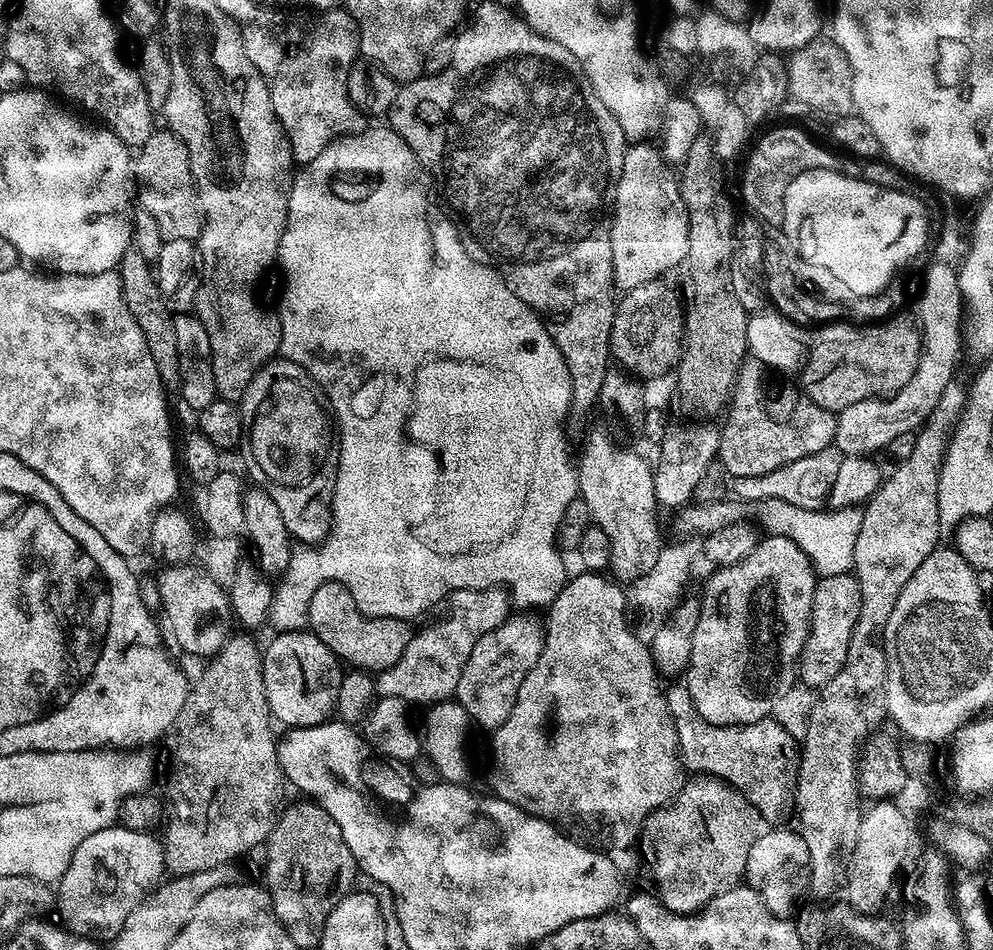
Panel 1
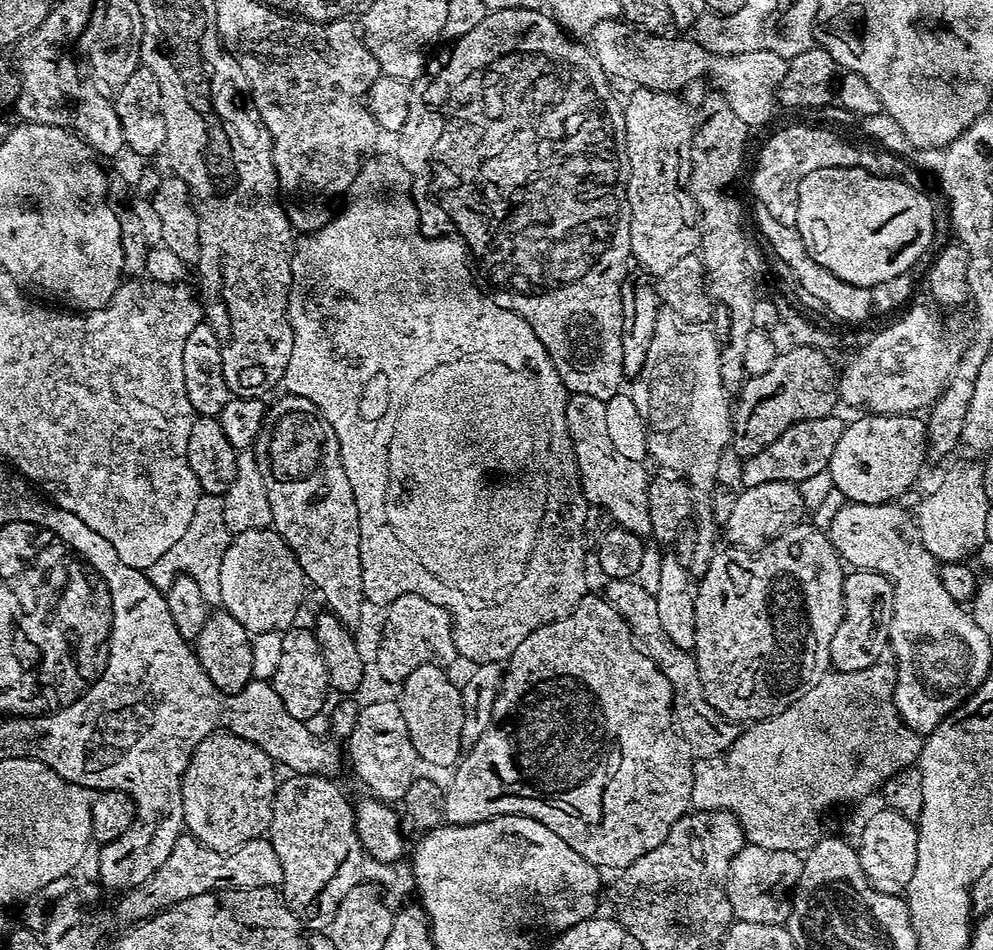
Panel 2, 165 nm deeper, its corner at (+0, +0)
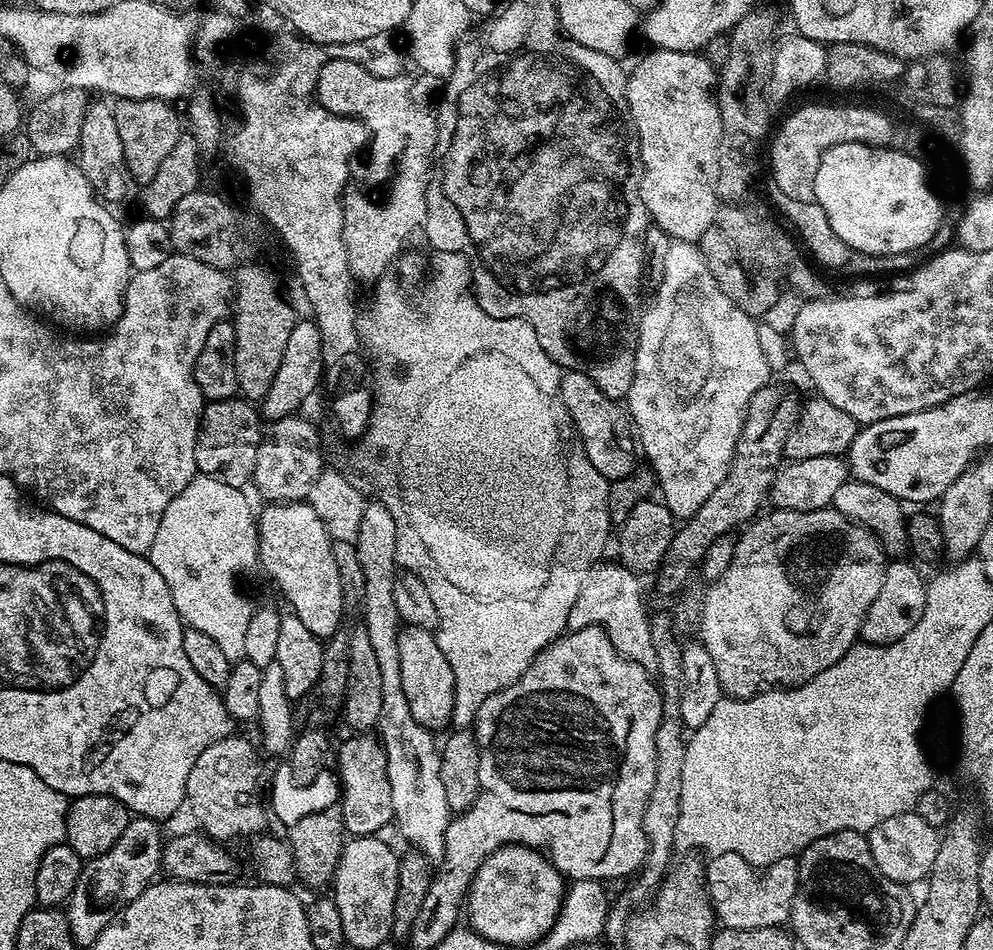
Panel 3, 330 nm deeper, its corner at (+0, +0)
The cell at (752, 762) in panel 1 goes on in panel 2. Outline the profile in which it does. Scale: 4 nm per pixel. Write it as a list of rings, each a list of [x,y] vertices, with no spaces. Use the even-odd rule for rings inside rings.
[[[639,579],[608,580],[602,595],[609,600],[627,620],[632,635],[642,645],[645,652],[656,661],[656,665],[666,674],[666,678],[672,687],[672,720],[680,732],[680,737],[686,742],[693,757],[718,756],[731,746],[740,737],[742,728],[739,723],[725,720],[706,702],[704,691],[698,678],[696,658],[692,652],[682,650],[678,645],[668,639],[668,635],[662,630],[662,622],[658,619],[658,602],[651,591],[648,592],[639,584]]]

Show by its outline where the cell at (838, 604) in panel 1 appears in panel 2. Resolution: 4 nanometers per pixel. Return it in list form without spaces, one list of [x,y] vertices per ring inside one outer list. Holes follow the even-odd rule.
[[[862,568],[852,570],[844,578],[844,613],[834,638],[830,638],[830,665],[838,672],[866,670],[881,663],[889,647],[888,619],[893,583],[883,572]]]

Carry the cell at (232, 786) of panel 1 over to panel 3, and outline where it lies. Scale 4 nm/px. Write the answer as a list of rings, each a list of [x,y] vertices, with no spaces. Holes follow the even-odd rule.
[[[236,739],[216,740],[210,746],[206,746],[206,750],[198,754],[194,770],[190,770],[188,779],[187,807],[192,807],[197,822],[202,826],[200,828],[216,842],[228,842],[226,840],[232,840],[235,836],[252,838],[265,831],[266,800],[263,795],[260,797],[260,760],[256,757],[250,741]]]

